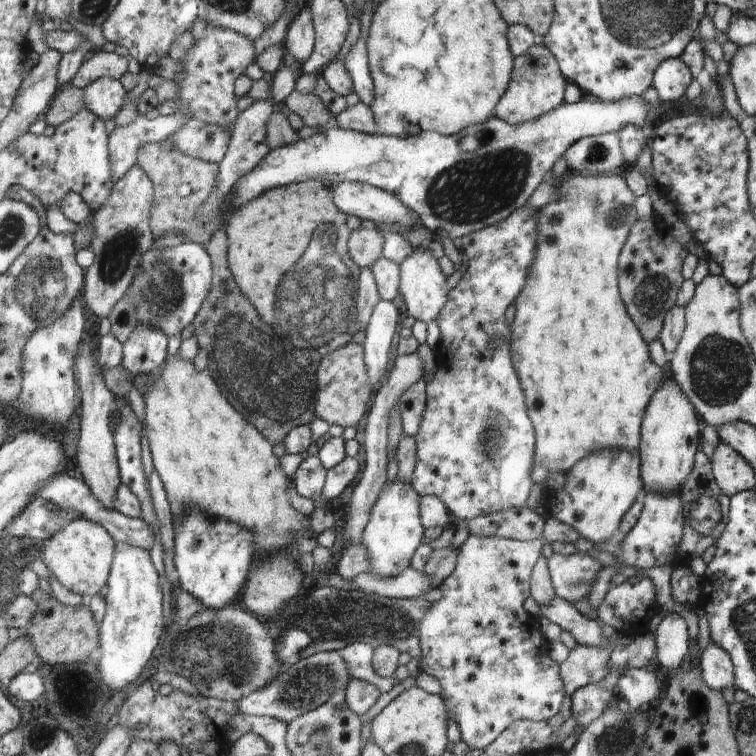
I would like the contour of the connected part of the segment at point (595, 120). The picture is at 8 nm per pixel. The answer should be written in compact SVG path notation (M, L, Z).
M636 96L616 102L602 100L594 102L594 100L582 99L574 104L566 102L535 121L522 124L511 124L494 116L488 118L480 127L472 124L452 136L444 136L434 131L406 137L384 136L379 133L371 135L346 130L334 124L312 137L299 139L290 146L270 150L266 158L252 172L248 172L233 184L223 200L226 206L224 218L229 219L261 194L278 187L316 179L328 182L329 185L358 181L398 196L400 202L410 207L431 233L449 236L455 240L486 229L487 226L495 225L500 220L506 220L514 210L524 206L532 196L532 192L542 182L542 178L550 172L554 162L558 162L581 138L599 134L618 134L627 126L643 128L646 121L649 121L651 113L652 108L641 96Z

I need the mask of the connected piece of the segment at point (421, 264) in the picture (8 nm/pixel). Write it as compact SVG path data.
M416 247L414 252L399 264L400 286L399 293L404 298L405 309L412 318L421 320L426 324L437 320L442 312L442 306L446 305L446 294L450 294L446 290L445 274L440 272L440 265L435 255L429 250Z

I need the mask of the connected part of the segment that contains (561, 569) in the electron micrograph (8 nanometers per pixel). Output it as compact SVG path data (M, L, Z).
M580 552L566 556L553 553L547 566L557 595L571 605L588 598L604 570L596 557Z

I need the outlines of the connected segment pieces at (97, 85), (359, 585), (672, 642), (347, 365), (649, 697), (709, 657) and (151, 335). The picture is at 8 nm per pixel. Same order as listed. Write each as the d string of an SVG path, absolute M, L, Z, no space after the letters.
M116 76L100 78L85 90L88 108L106 121L118 118L129 93L124 82L118 80Z
M408 567L402 573L393 576L380 576L380 574L360 573L356 578L348 580L360 592L372 593L391 599L420 598L433 588L432 580L425 572Z
M667 612L655 631L657 666L676 670L690 650L688 636L686 620L676 612Z
M349 342L333 352L322 353L319 366L319 418L330 425L355 427L366 414L372 397L362 345Z
M628 668L626 674L618 678L615 688L625 707L641 710L645 704L663 696L665 685L647 669Z
M710 642L700 657L700 667L704 682L714 690L724 690L735 686L734 665L728 653L720 646Z
M136 324L127 342L124 343L124 348L123 366L134 377L155 372L169 356L166 351L168 348L166 334L144 324Z

